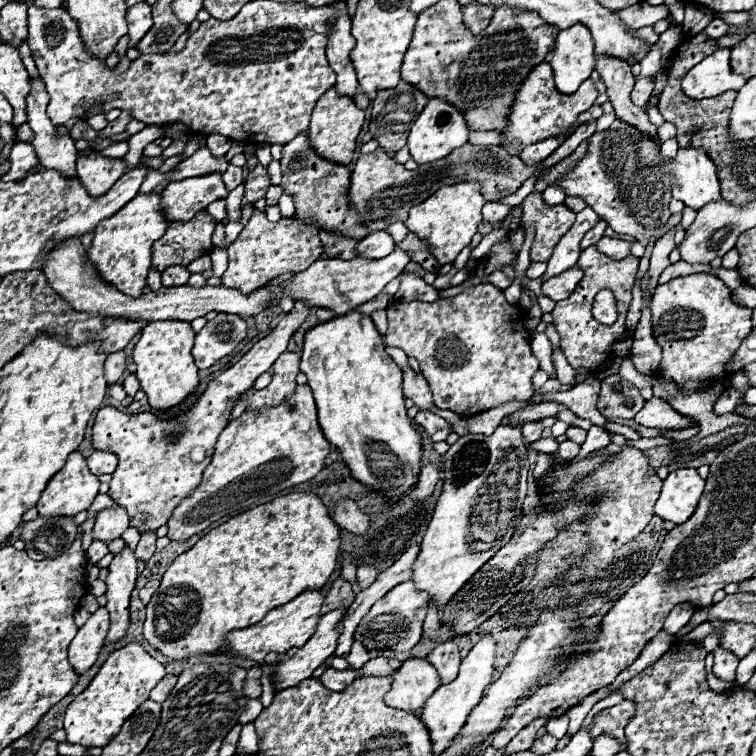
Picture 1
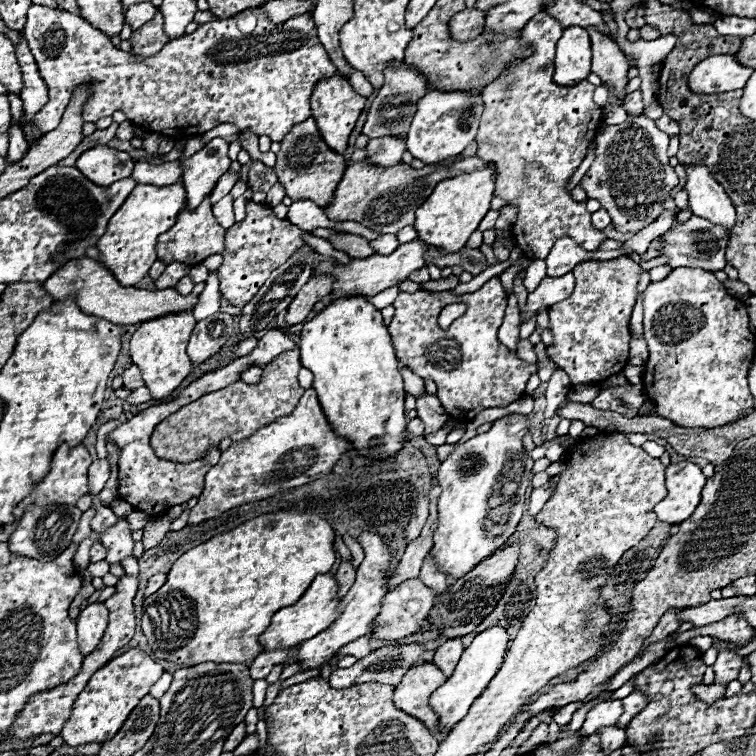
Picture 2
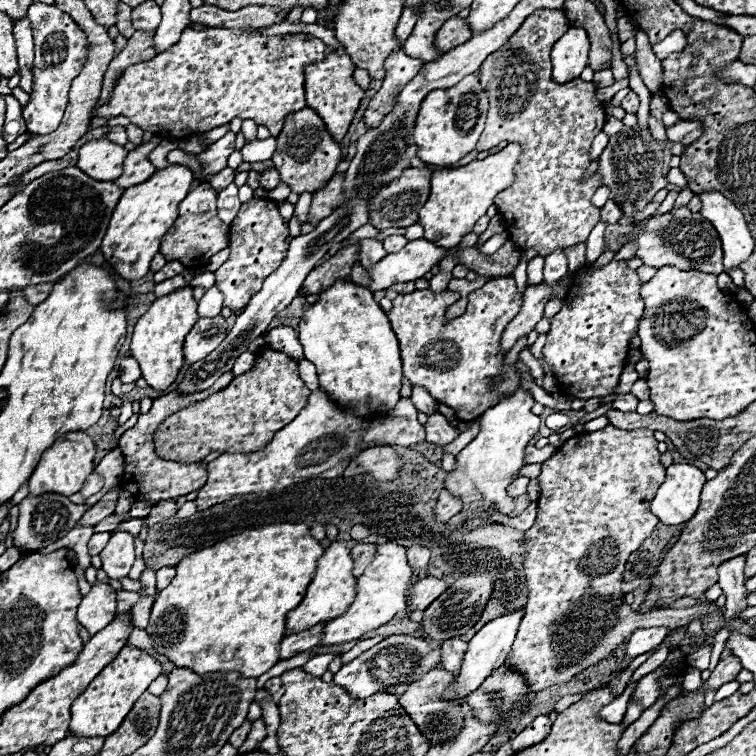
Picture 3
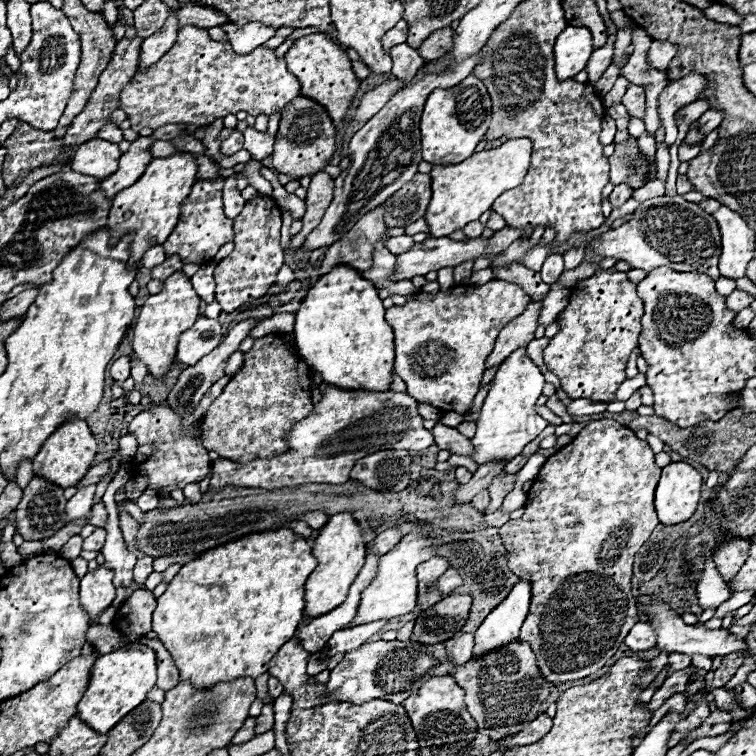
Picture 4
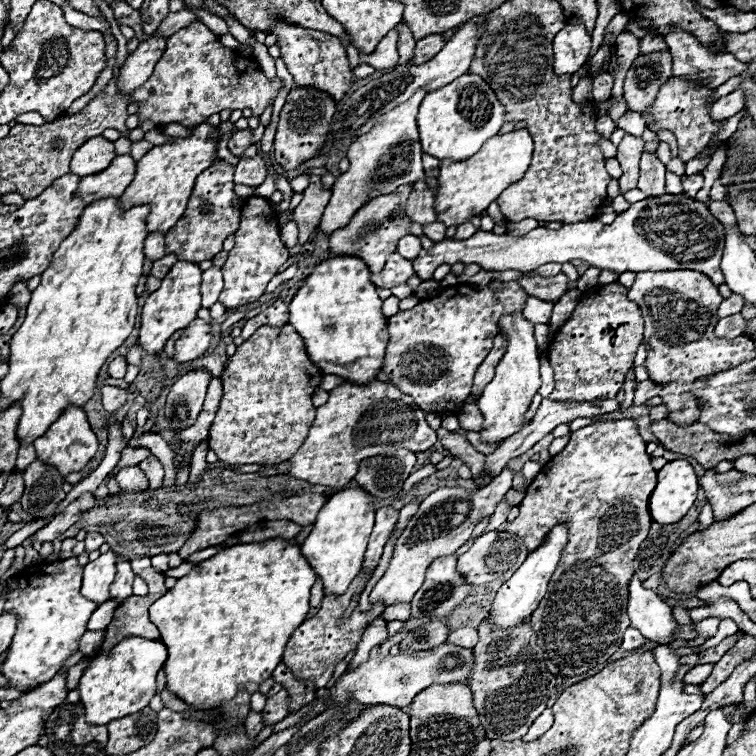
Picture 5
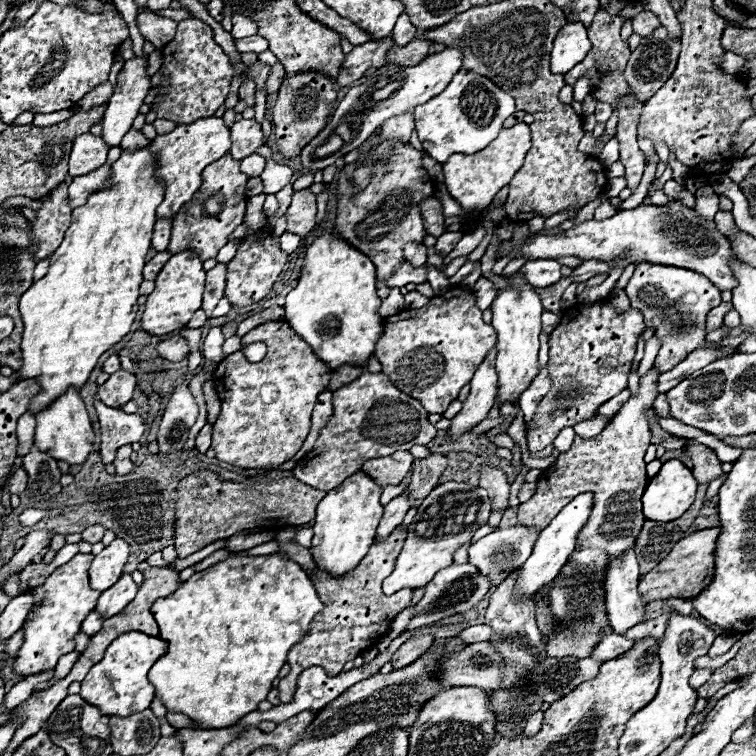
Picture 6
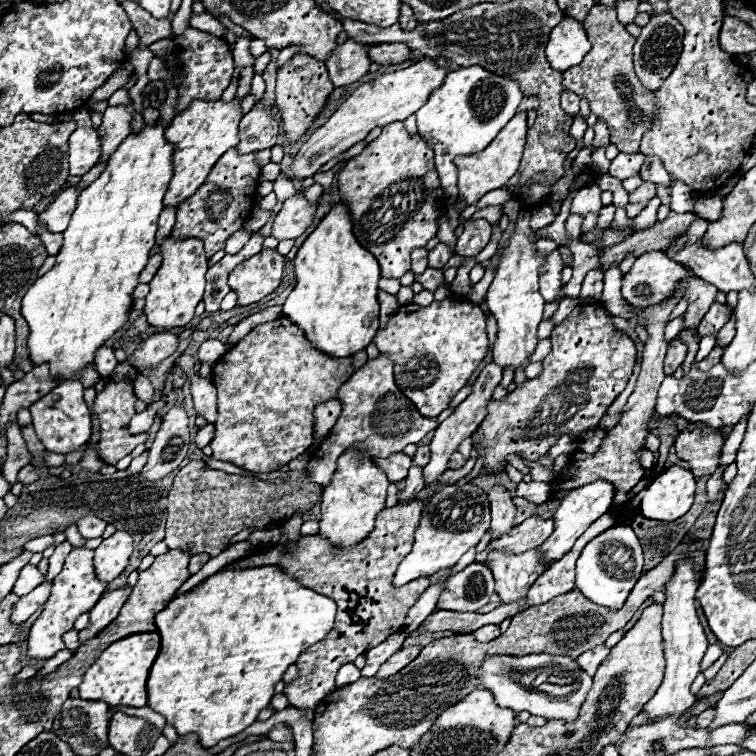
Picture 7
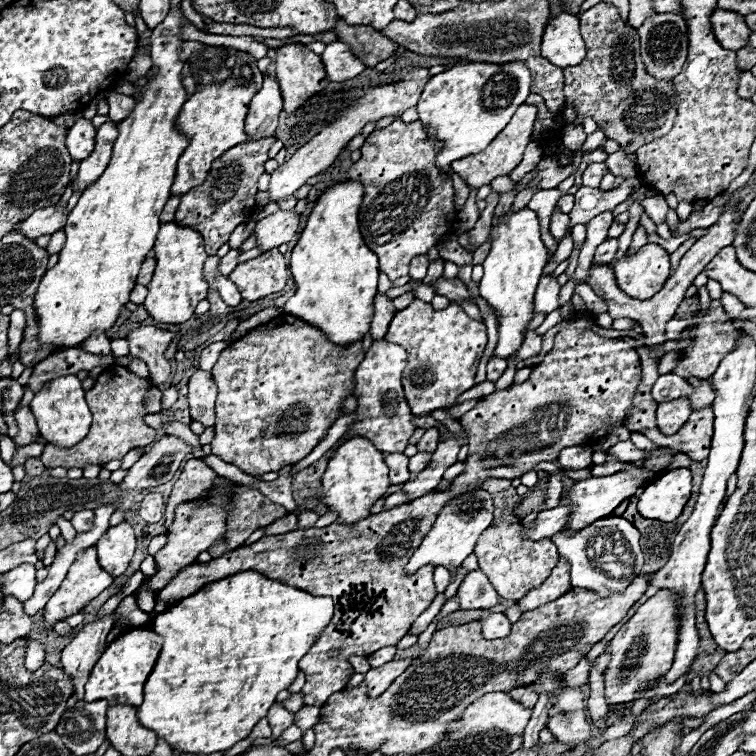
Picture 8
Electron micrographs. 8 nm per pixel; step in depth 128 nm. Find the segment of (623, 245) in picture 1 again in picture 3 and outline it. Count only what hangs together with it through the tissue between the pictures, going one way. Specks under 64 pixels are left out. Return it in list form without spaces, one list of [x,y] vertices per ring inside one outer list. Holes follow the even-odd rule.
[[[542,8],[532,12],[524,24],[508,38],[508,42],[490,54],[480,66],[480,84],[490,100],[486,128],[478,140],[476,150],[484,152],[500,142],[518,142],[522,146],[522,156],[516,166],[514,184],[500,192],[494,200],[498,212],[506,222],[506,230],[510,240],[516,242],[522,250],[536,248],[540,256],[548,256],[556,248],[574,246],[578,242],[586,242],[592,228],[600,222],[600,208],[592,204],[594,192],[602,186],[602,176],[598,172],[586,178],[586,170],[590,166],[590,146],[598,132],[602,132],[606,122],[606,112],[602,102],[596,98],[596,86],[592,82],[584,82],[580,78],[556,84],[552,80],[552,64],[550,50],[552,44],[570,28],[564,10]]]

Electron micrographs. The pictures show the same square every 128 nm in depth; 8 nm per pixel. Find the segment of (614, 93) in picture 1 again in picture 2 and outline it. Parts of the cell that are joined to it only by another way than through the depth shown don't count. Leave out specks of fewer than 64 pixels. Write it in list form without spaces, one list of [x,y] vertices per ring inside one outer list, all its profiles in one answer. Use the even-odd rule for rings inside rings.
[[[590,26],[586,28],[592,40],[592,72],[602,78],[602,82],[610,82],[616,90],[616,94],[624,100],[624,86],[628,84],[626,72],[628,72],[628,62],[624,54],[620,52],[618,44],[602,34],[598,28]]]

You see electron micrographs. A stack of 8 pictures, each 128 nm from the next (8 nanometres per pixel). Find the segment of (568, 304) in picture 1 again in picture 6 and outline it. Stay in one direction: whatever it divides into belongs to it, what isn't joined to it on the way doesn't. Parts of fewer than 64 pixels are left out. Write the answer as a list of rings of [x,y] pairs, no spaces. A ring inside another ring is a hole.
[[[606,298],[592,304],[576,304],[562,314],[560,324],[550,334],[550,362],[548,376],[552,386],[538,402],[534,416],[524,424],[528,450],[540,452],[566,426],[592,420],[598,408],[626,388],[626,378],[632,370],[638,336],[646,329],[640,310],[618,312],[610,308]],[[586,312],[586,314],[584,314]]]

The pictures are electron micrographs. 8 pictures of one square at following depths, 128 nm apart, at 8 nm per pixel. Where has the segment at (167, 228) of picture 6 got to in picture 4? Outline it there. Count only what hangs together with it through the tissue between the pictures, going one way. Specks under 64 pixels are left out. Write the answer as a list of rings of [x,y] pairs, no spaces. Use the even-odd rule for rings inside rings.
[[[152,246],[152,248],[148,248],[148,250],[144,252],[144,256],[142,256],[142,266],[144,266],[144,268],[152,268],[152,266],[164,262],[164,258],[166,258],[164,248],[162,248],[162,246]]]

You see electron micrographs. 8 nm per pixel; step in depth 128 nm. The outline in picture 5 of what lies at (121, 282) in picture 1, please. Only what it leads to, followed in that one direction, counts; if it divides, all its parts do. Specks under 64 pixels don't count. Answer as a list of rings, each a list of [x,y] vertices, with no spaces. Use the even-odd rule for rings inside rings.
[[[202,122],[200,126],[192,128],[188,136],[172,138],[162,146],[154,146],[136,162],[136,176],[120,196],[120,202],[124,202],[124,206],[150,202],[152,212],[146,218],[148,232],[168,232],[180,220],[180,214],[184,214],[188,198],[192,196],[196,176],[218,160],[218,138],[214,134],[216,128],[208,122]]]

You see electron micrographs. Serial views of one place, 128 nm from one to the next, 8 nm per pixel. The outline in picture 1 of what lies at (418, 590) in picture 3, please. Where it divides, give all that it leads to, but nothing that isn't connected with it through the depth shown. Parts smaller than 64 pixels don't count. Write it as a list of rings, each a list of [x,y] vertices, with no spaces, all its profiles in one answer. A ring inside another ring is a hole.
[[[412,580],[402,582],[400,586],[394,586],[392,592],[388,592],[370,608],[370,612],[358,624],[354,638],[360,640],[368,650],[388,648],[394,652],[406,652],[414,648],[422,638],[422,622],[426,618],[426,608],[428,608],[428,594],[418,592]],[[382,614],[384,614],[384,620],[382,620]]]

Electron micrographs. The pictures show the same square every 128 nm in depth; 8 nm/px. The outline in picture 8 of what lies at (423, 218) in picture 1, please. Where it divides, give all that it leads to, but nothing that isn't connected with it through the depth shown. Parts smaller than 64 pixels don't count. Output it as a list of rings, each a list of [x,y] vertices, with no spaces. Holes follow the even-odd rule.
[[[520,104],[518,110],[514,112],[512,120],[508,122],[508,126],[490,142],[490,146],[478,154],[472,154],[468,158],[460,158],[456,162],[452,162],[452,170],[462,176],[466,180],[466,184],[470,188],[480,188],[484,184],[490,184],[496,176],[506,176],[510,174],[522,160],[522,154],[524,154],[524,148],[528,146],[530,142],[530,136],[532,136],[532,126],[534,126],[534,120],[536,120],[536,106],[530,106],[530,104]]]

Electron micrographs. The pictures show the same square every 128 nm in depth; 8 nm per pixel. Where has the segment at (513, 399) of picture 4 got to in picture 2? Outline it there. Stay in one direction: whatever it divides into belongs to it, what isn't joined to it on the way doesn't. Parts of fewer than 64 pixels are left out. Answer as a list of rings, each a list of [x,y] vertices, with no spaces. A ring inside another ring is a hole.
[[[508,414],[504,418],[498,418],[492,422],[492,428],[486,434],[478,434],[470,438],[464,444],[458,444],[458,448],[442,460],[438,468],[438,484],[442,488],[440,500],[438,500],[438,528],[434,534],[434,556],[440,566],[440,570],[448,576],[462,578],[464,572],[472,570],[478,562],[494,554],[494,548],[502,546],[512,532],[516,530],[522,514],[524,514],[524,492],[530,486],[534,460],[524,450],[522,438],[528,434],[530,418],[524,414]]]

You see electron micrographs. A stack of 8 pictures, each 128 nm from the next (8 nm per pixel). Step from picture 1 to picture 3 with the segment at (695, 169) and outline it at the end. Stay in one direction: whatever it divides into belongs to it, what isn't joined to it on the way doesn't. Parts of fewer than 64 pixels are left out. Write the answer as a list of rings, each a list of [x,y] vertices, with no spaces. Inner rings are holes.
[[[704,192],[702,214],[708,218],[720,234],[724,248],[724,270],[738,268],[754,250],[754,238],[744,222],[742,212],[720,192]]]

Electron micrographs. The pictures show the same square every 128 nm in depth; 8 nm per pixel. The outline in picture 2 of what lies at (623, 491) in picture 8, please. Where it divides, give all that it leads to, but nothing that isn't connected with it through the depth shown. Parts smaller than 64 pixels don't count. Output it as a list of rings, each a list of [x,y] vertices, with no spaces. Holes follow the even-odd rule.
[[[492,626],[484,632],[480,632],[472,640],[472,644],[464,650],[454,674],[430,698],[430,706],[440,714],[440,732],[452,730],[452,726],[456,726],[456,722],[460,722],[460,718],[464,718],[464,714],[468,712],[468,706],[472,706],[472,702],[484,692],[488,682],[496,676],[496,670],[500,670],[500,666],[502,666],[504,654],[508,650],[508,642],[510,642],[510,636],[508,636],[506,628]]]

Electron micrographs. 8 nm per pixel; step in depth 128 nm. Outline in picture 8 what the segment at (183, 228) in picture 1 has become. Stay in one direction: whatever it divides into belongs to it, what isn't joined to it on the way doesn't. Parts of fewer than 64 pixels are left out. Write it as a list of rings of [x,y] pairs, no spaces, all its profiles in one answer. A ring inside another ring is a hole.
[[[260,138],[232,146],[220,158],[216,158],[216,162],[212,162],[206,182],[192,188],[180,198],[176,222],[200,232],[204,236],[208,254],[216,254],[218,248],[230,240],[234,228],[252,216],[252,210],[256,206],[258,178],[264,172],[264,162],[268,160],[268,150],[274,142],[276,138]]]

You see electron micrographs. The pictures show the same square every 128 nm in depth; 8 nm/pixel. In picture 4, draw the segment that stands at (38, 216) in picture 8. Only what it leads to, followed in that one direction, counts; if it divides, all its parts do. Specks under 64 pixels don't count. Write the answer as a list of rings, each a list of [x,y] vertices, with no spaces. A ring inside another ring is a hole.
[[[138,136],[130,144],[130,150],[120,156],[118,170],[100,180],[100,192],[106,198],[114,198],[120,190],[132,186],[132,182],[136,182],[140,178],[140,174],[144,174],[144,166],[148,166],[148,162],[152,160],[152,156],[148,152],[152,144],[154,144],[154,140],[150,136]]]

